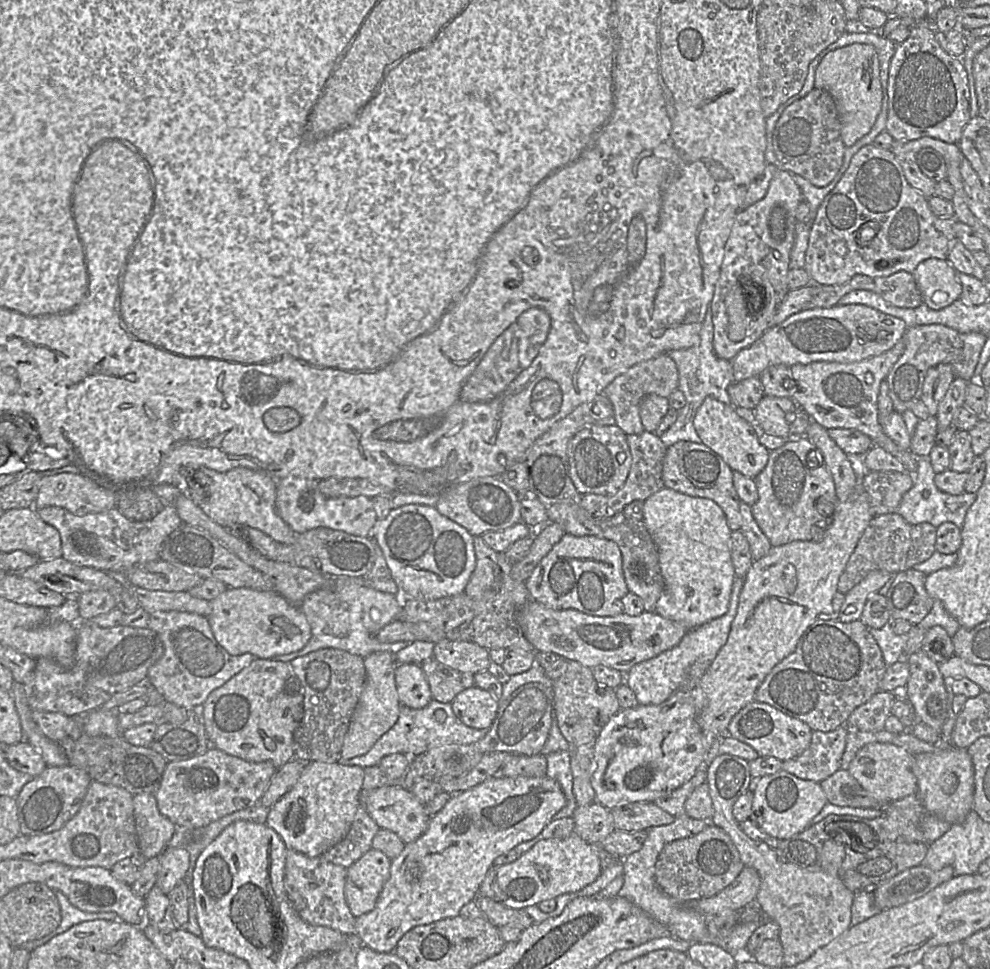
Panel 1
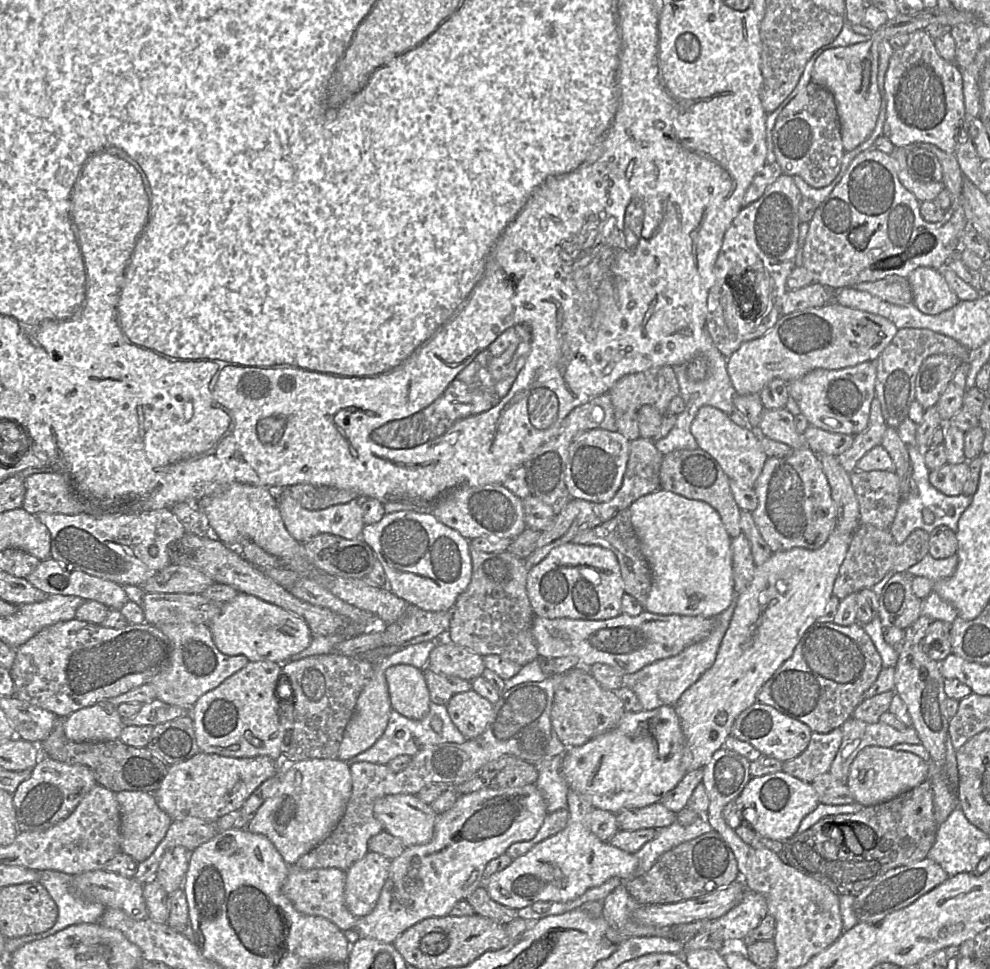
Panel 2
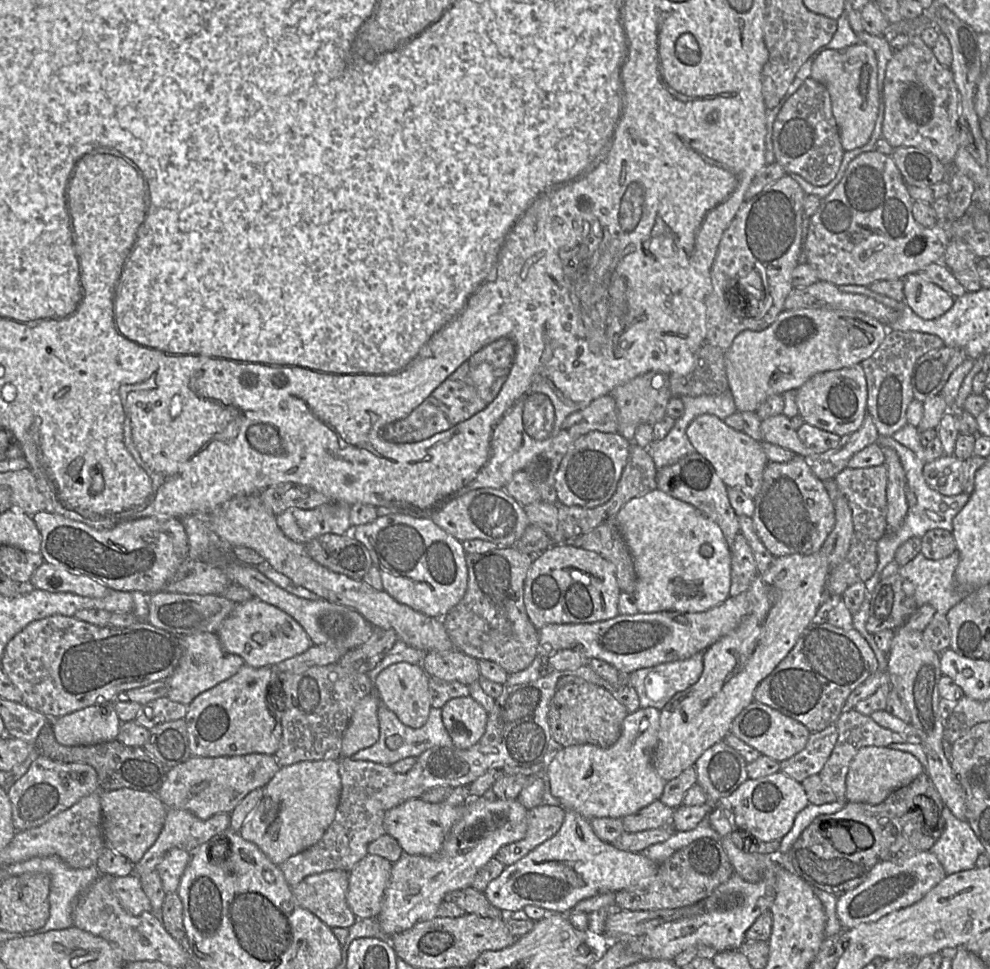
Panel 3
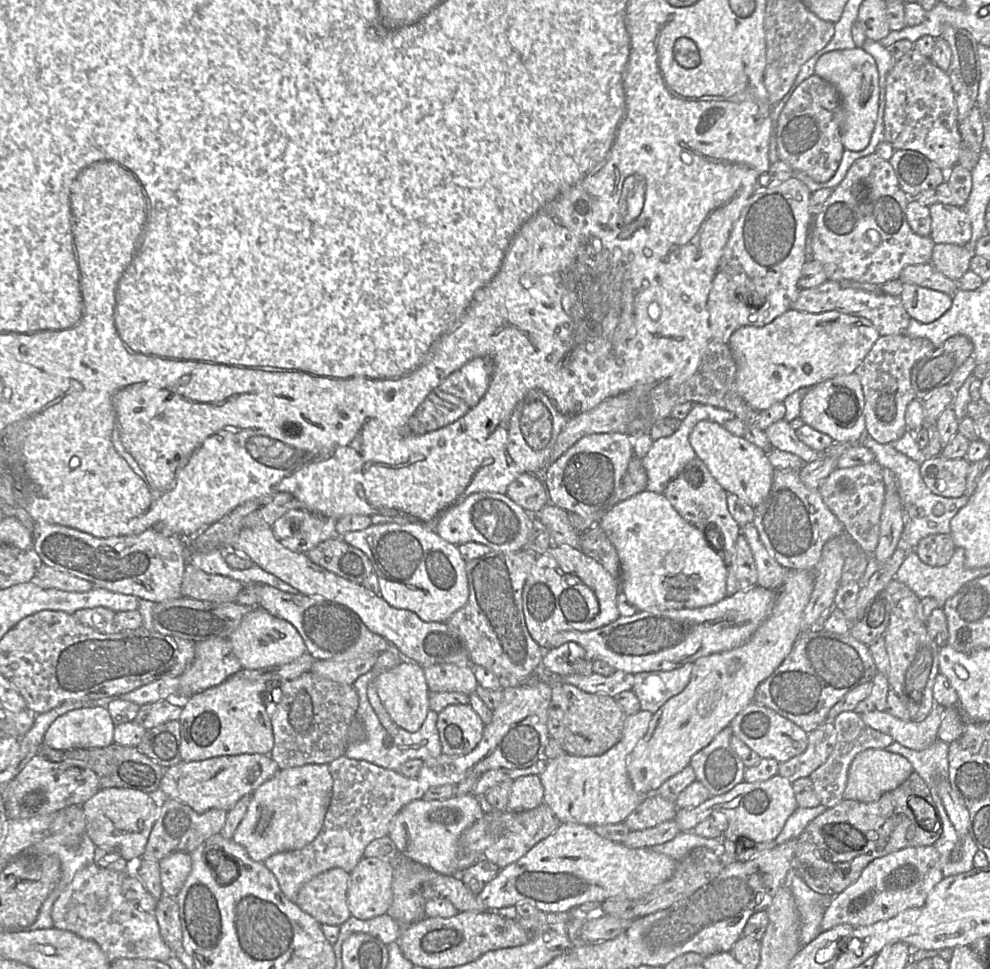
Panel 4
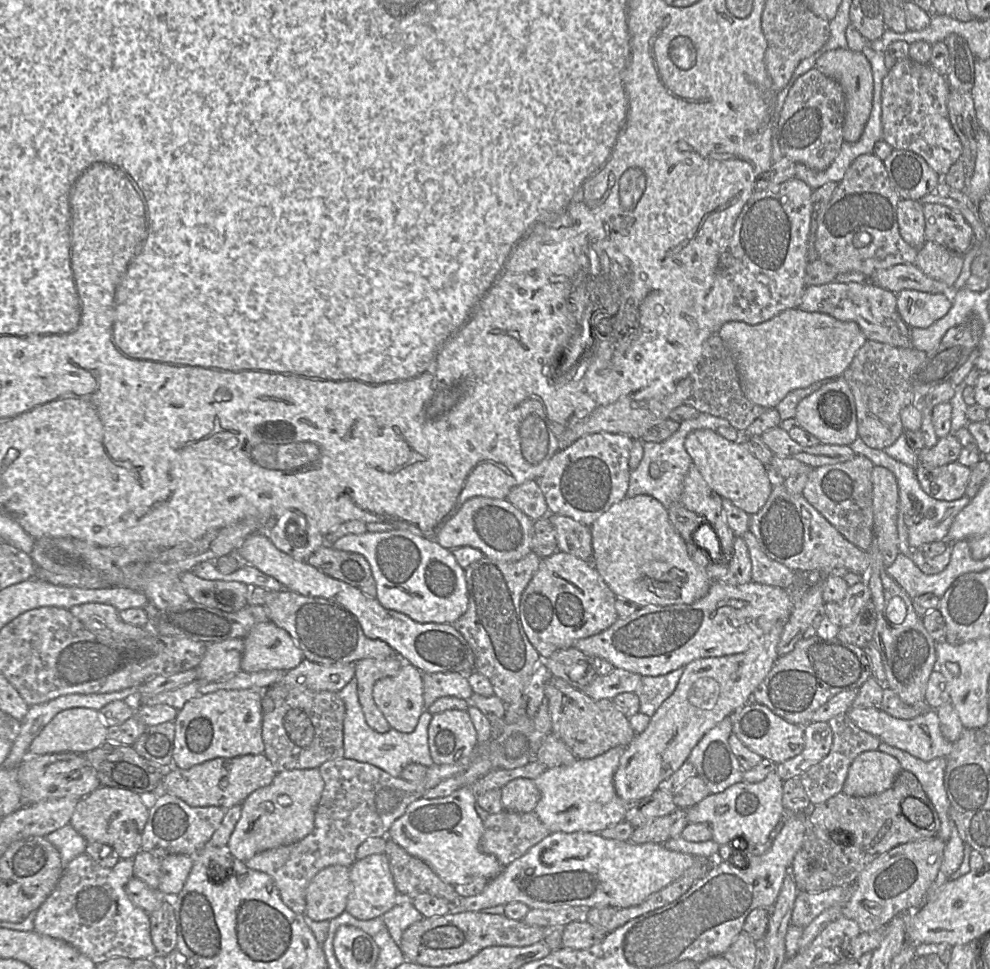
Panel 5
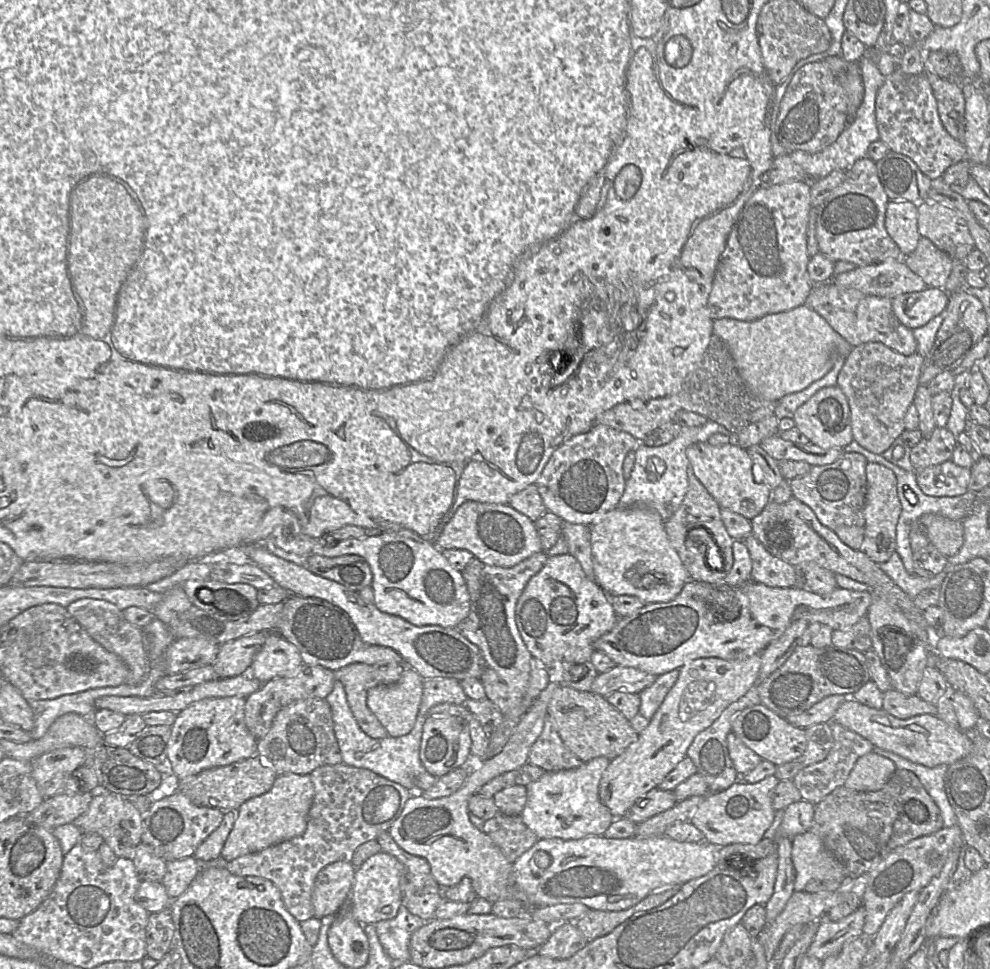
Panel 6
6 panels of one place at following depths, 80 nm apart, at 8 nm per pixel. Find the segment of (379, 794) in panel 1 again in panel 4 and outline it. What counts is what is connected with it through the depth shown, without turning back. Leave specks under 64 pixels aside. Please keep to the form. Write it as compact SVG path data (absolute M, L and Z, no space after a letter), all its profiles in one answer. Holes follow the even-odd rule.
M473 793L445 800L417 799L407 804L391 821L388 836L399 854L447 876L460 874L460 842L463 833L482 818L485 804Z

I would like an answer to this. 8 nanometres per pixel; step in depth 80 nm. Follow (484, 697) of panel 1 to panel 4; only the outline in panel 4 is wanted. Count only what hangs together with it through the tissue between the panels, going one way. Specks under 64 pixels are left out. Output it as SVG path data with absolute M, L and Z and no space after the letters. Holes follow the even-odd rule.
M470 704L445 707L437 718L442 753L468 754L481 740L484 728L483 721Z

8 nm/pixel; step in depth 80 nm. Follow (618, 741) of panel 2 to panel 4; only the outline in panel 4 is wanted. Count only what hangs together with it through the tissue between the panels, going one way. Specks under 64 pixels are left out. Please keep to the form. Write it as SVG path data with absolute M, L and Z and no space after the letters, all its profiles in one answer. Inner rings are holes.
M640 710L627 715L621 740L598 756L574 756L565 753L547 760L545 770L539 775L544 788L543 803L561 823L584 824L590 827L623 823L648 796L637 792L628 776L627 757L638 741L647 733L653 713Z

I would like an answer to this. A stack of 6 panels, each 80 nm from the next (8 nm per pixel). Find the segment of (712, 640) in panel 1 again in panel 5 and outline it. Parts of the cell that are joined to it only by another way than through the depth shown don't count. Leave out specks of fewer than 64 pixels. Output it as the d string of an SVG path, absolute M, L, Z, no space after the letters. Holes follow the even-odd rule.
M684 667L661 676L642 676L634 691L640 700L639 712L652 717L661 704L675 691Z

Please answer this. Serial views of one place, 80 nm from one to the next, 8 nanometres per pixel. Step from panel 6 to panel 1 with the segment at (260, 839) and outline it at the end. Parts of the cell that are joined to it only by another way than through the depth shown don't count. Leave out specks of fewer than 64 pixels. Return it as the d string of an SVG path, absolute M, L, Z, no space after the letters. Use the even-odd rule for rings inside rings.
M307 762L296 784L270 807L265 824L280 835L287 849L320 856L347 835L360 802L363 779L360 766Z

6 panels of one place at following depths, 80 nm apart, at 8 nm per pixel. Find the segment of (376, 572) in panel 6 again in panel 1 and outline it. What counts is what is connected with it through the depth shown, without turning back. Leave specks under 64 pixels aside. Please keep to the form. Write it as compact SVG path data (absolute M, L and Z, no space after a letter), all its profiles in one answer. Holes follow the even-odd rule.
M408 504L392 509L384 519L377 520L371 537L381 548L391 578L405 598L437 600L464 592L476 566L474 537L462 526L441 515L435 506Z

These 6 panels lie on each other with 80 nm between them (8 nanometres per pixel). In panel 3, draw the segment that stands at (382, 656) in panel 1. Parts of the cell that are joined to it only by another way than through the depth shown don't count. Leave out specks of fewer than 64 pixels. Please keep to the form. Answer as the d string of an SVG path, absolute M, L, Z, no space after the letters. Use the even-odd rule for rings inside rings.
M374 692L366 695L357 704L343 735L342 757L350 758L378 741L380 736L379 705L379 698Z

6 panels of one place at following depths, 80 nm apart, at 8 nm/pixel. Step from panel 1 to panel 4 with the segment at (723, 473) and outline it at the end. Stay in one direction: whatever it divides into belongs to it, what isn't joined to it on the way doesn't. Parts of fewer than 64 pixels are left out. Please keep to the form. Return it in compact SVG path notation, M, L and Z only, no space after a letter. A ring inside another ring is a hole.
M697 456L688 462L682 471L668 483L663 494L674 509L695 527L702 531L706 531L710 525L717 528L723 559L732 564L741 527L729 512L727 492L712 476L704 462Z

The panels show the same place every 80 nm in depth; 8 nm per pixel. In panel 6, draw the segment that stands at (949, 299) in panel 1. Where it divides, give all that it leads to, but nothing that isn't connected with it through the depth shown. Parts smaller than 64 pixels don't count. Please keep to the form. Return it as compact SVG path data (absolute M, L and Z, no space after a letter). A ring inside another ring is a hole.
M927 287L925 290L898 295L892 300L897 319L910 330L926 325L942 313L949 302L944 289Z

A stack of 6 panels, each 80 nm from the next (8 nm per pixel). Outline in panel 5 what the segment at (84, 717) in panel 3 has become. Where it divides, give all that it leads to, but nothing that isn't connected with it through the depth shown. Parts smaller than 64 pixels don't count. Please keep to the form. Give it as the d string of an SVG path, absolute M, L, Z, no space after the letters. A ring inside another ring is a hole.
M71 708L58 713L33 740L28 757L44 754L86 753L107 742L108 727L101 720L100 711L90 708Z

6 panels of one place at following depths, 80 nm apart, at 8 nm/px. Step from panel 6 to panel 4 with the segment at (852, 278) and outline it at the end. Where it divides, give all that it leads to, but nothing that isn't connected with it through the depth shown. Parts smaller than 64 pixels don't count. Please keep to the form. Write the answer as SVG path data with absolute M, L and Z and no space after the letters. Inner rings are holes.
M930 263L906 266L898 279L903 284L915 284L950 296L953 296L959 289L958 282L946 277Z

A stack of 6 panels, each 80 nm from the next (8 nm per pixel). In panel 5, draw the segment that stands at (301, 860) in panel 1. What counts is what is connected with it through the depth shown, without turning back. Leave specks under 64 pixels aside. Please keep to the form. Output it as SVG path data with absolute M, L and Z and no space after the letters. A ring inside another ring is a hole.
M331 865L320 870L305 891L305 916L330 921L346 911L350 893L350 868Z

